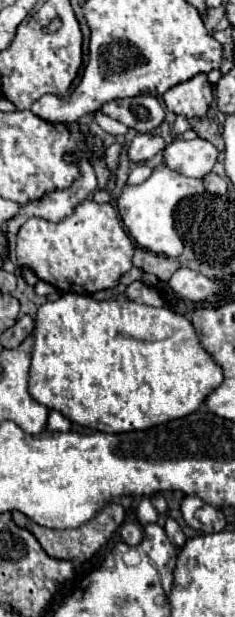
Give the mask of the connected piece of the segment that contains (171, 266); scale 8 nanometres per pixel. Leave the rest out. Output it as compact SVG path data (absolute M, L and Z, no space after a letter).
M136 248L132 262L134 262L134 266L142 268L144 272L156 274L160 280L168 280L182 266L180 258L168 258L164 254L154 254L144 248Z

